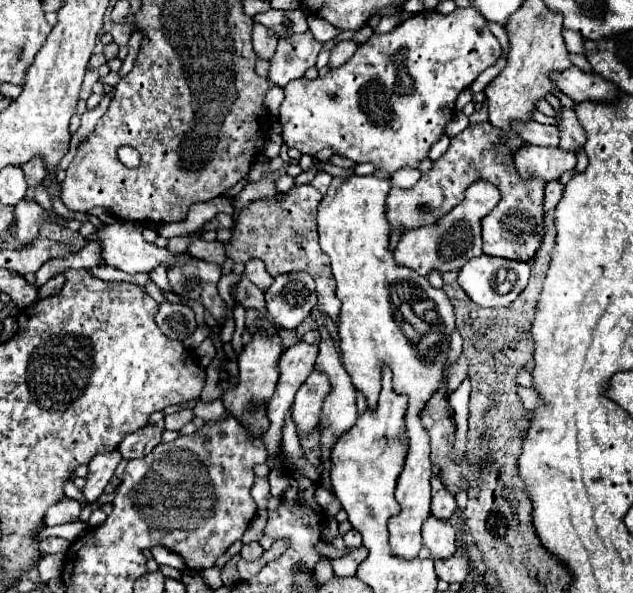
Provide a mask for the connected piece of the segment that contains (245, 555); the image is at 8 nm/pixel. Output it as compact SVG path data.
M249 542L249 544L245 544L243 548L241 548L241 558L243 560L257 560L259 556L263 554L263 548L261 548L261 544L259 542Z

